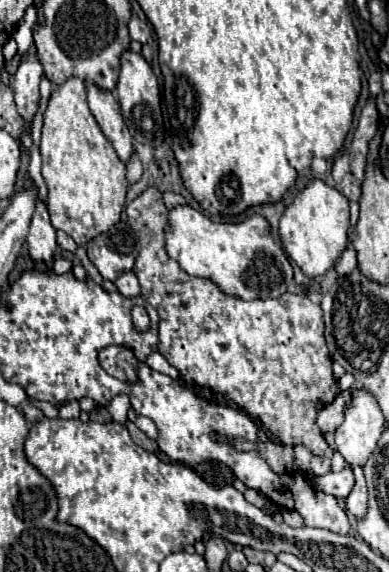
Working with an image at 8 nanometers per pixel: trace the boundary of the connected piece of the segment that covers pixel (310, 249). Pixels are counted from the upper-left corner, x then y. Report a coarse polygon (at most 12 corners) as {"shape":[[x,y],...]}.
{"shape":[[312,178],[284,210],[280,238],[306,276],[334,268],[348,198]]}

